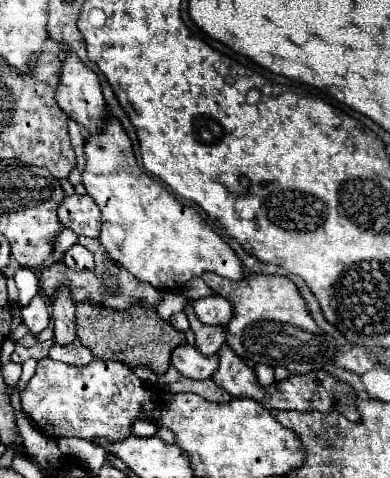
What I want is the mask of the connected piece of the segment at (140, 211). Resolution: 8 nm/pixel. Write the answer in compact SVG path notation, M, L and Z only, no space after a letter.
M109 114L109 120L105 120L105 128L99 134L89 136L85 140L83 150L85 150L85 172L81 172L83 186L87 194L97 202L103 214L99 242L109 252L109 256L117 264L133 272L137 280L153 284L153 288L159 290L163 288L177 290L193 276L201 276L207 270L231 280L241 280L245 276L245 270L235 252L231 250L231 246L219 238L219 234L207 224L207 220L203 220L199 212L193 210L191 206L183 206L163 188L163 184L159 184L157 180L149 178L143 170L139 170L139 164L133 154L133 144L123 124L115 116Z

